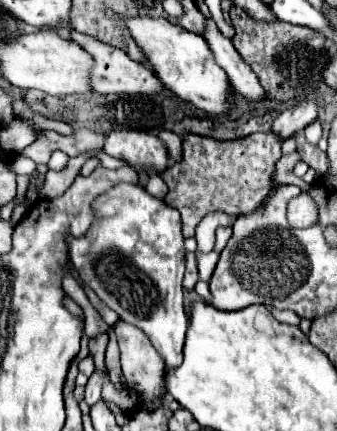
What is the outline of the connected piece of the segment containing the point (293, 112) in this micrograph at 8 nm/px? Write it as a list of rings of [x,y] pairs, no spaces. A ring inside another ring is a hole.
[[[306,99],[306,101],[296,103],[294,107],[284,109],[284,111],[276,117],[272,131],[274,131],[276,135],[280,133],[282,139],[288,139],[290,135],[294,135],[296,131],[304,129],[308,123],[312,123],[312,121],[316,119],[316,115],[318,115],[318,107],[320,107],[318,101],[310,101],[310,99]]]

